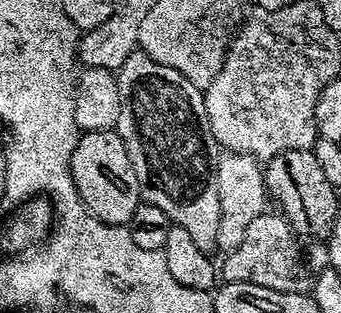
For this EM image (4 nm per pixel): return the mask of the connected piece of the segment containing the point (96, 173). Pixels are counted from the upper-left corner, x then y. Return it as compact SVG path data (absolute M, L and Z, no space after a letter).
M115 129L89 130L81 133L68 170L72 174L74 188L82 204L86 204L88 211L106 224L127 224L134 208L142 201L138 176L134 176L134 164L130 164L126 144Z

